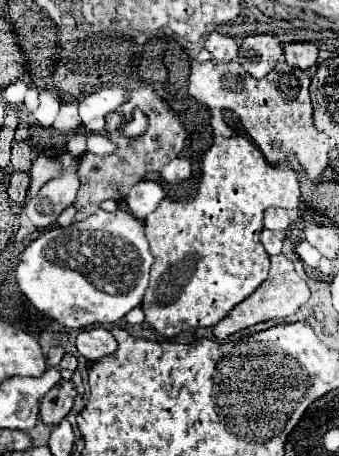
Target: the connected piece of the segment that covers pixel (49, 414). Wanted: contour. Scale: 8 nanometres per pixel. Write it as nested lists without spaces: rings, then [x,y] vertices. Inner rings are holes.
[[[60,381],[56,387],[52,387],[42,403],[40,403],[40,421],[44,425],[58,425],[66,415],[68,411],[72,409],[72,403],[74,403],[74,397],[76,397],[76,387],[72,381]]]

